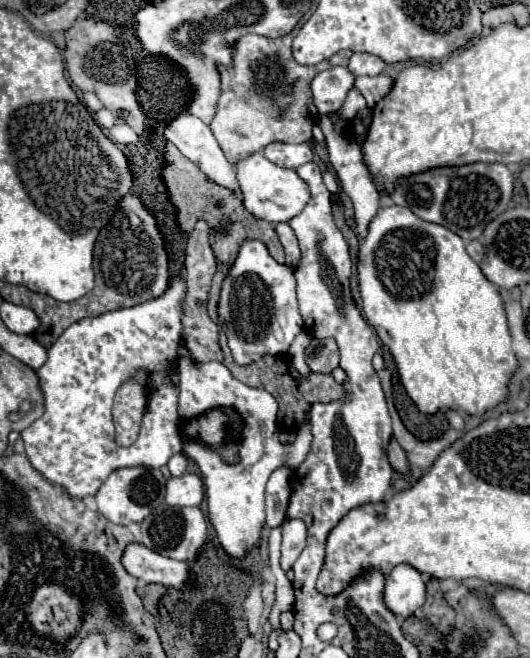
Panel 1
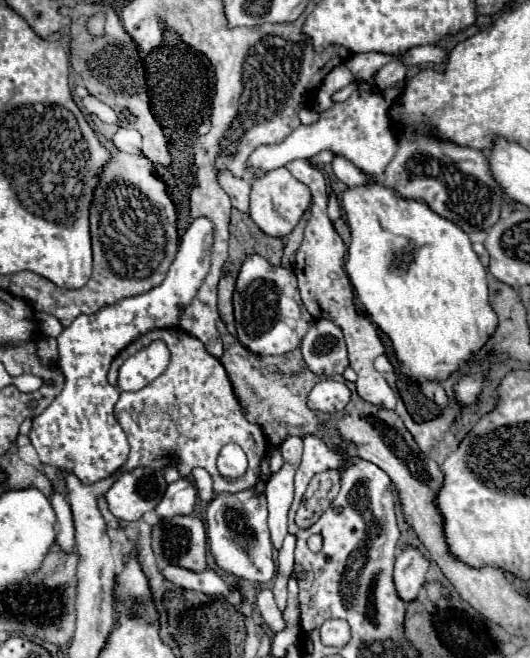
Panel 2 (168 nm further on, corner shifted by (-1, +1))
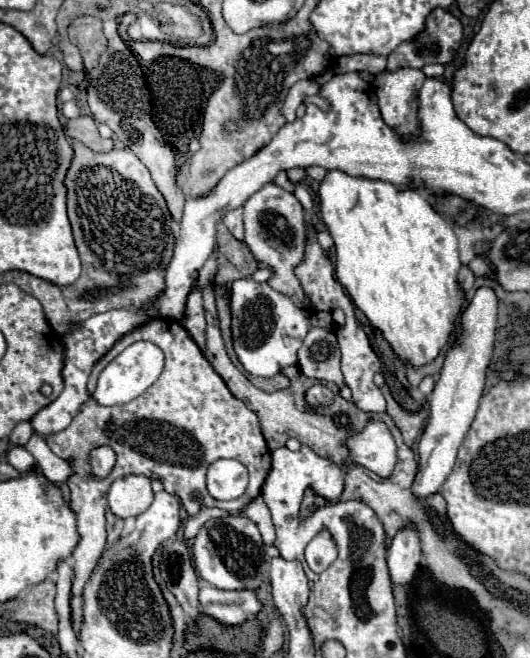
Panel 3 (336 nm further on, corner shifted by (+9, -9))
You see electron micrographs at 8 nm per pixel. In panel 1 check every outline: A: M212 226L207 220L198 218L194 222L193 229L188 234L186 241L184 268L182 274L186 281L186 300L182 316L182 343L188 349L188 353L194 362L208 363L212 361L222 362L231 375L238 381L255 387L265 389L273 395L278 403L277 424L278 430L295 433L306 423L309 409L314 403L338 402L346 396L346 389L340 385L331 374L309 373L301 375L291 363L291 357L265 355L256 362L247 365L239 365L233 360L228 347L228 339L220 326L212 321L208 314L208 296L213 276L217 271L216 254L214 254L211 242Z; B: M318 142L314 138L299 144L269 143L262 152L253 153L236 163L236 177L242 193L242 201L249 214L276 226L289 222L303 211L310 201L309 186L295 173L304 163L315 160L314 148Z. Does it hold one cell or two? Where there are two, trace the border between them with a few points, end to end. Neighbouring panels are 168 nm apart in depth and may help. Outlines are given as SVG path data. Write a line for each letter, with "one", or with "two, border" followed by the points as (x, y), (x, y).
A: two, border (219, 329), (217, 337), (218, 345), (221, 349), (222, 362)
B: two, border (262, 152), (276, 164), (294, 170)

